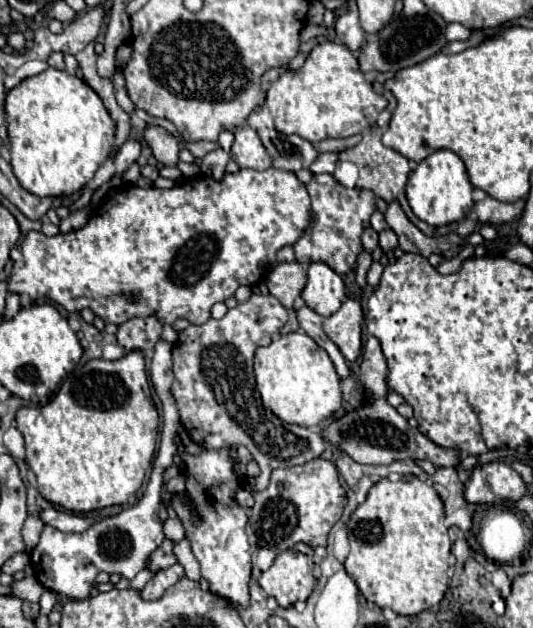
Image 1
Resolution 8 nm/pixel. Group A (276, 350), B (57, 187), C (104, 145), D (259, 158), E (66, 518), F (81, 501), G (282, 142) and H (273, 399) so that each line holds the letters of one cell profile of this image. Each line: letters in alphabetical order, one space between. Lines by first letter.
A H
B C
D
E
F
G

